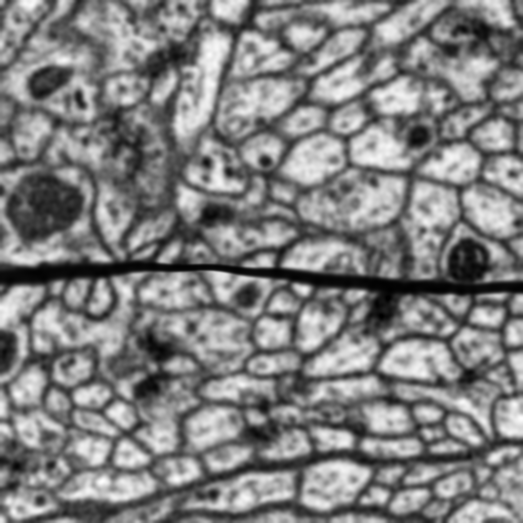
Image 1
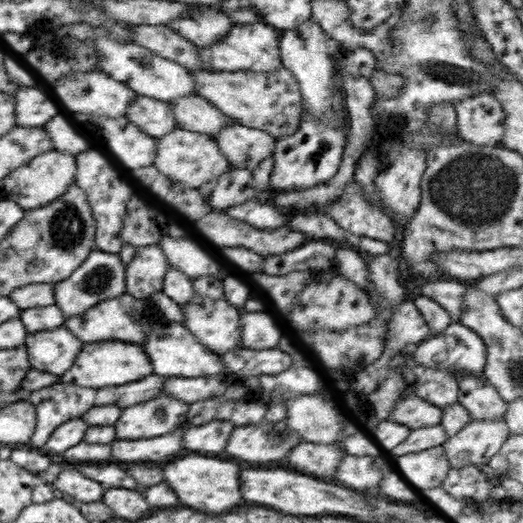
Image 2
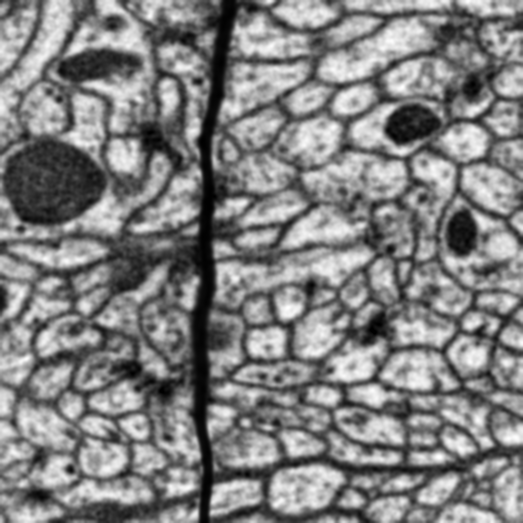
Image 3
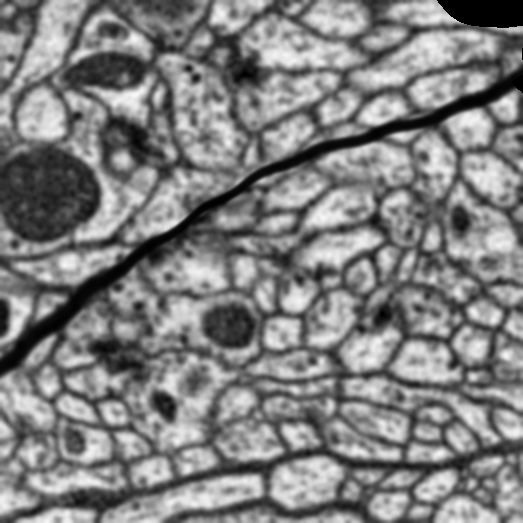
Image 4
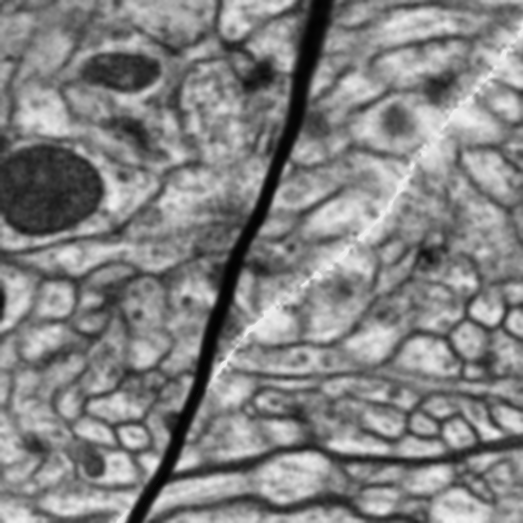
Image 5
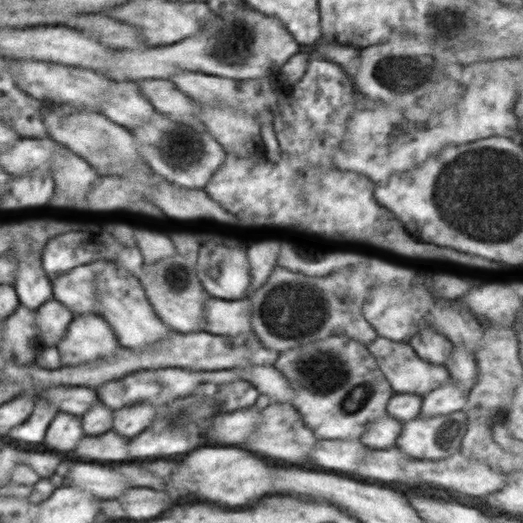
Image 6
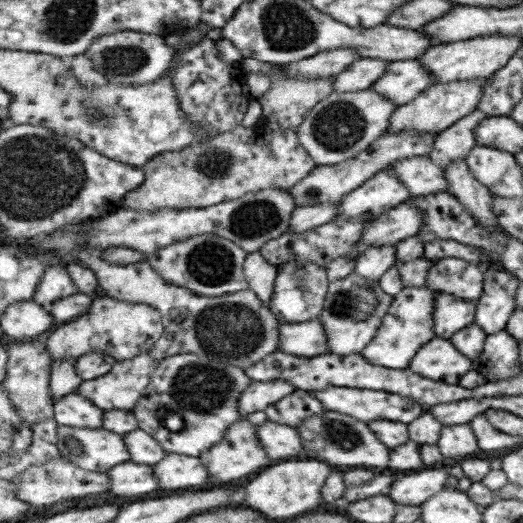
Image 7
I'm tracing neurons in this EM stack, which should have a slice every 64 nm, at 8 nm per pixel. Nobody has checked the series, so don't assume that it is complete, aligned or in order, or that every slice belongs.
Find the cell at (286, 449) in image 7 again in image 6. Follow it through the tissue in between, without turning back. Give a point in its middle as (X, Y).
(233, 428)

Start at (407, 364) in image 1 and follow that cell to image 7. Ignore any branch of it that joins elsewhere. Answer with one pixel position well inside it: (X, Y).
(440, 360)

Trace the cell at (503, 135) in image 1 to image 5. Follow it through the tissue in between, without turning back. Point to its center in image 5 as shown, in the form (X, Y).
(509, 104)

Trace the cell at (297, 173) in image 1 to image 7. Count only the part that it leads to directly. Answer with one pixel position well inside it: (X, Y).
(338, 129)

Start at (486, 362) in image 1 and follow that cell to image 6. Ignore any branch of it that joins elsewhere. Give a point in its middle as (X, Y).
(50, 318)

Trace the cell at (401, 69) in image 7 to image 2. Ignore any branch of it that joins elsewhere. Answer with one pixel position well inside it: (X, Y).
(152, 118)

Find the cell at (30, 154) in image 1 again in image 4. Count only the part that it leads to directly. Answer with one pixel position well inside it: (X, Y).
(43, 116)

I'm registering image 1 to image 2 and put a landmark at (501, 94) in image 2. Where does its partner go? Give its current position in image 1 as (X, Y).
(16, 98)

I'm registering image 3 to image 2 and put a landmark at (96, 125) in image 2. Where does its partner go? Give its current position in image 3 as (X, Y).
(403, 111)

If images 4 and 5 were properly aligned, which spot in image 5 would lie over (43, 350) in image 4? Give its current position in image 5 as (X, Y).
(63, 381)

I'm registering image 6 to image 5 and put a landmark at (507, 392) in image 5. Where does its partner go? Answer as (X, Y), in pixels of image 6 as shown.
(14, 384)

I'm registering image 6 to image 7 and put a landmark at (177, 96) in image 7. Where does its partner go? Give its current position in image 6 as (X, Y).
(344, 112)

